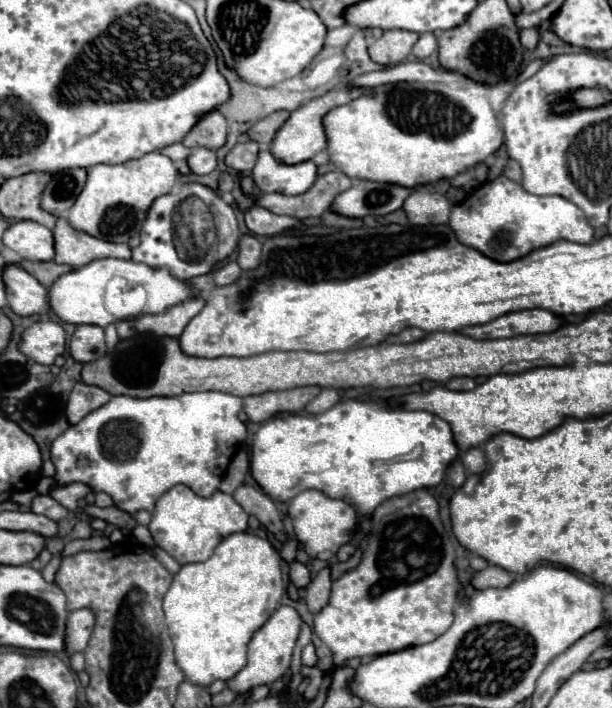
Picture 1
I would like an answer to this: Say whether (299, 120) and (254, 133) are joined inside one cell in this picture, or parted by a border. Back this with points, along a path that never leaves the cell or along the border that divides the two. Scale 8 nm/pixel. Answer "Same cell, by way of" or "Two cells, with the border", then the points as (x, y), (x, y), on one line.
Two cells, with the border (269, 148), (273, 144), (274, 138), (277, 136), (278, 130), (280, 130), (280, 128), (286, 123), (286, 120), (288, 120), (290, 114)

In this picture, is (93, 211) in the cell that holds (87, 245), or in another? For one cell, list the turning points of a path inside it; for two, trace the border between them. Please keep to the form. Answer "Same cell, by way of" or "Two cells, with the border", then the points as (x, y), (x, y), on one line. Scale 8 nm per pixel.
Two cells, with the border (67, 217), (69, 223), (75, 229), (86, 232), (86, 234), (90, 234), (90, 236), (100, 240), (128, 243), (134, 234), (140, 232)

